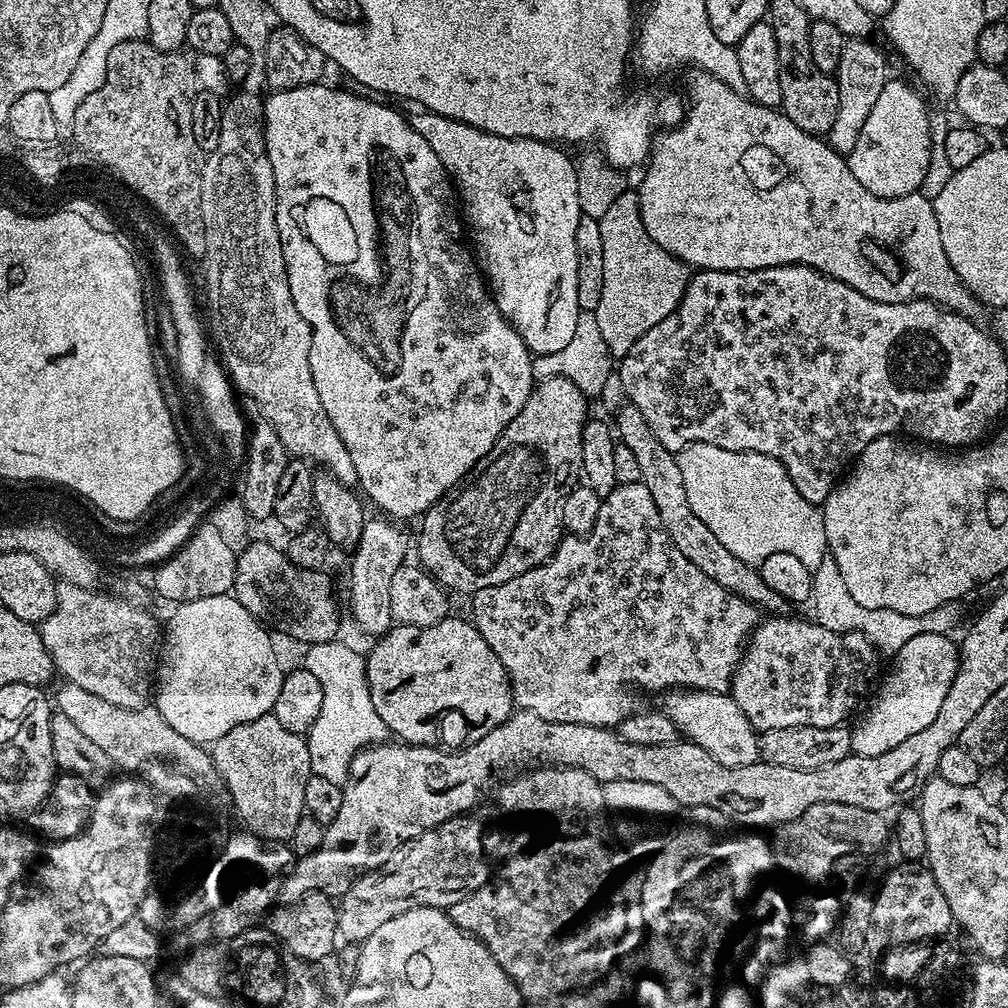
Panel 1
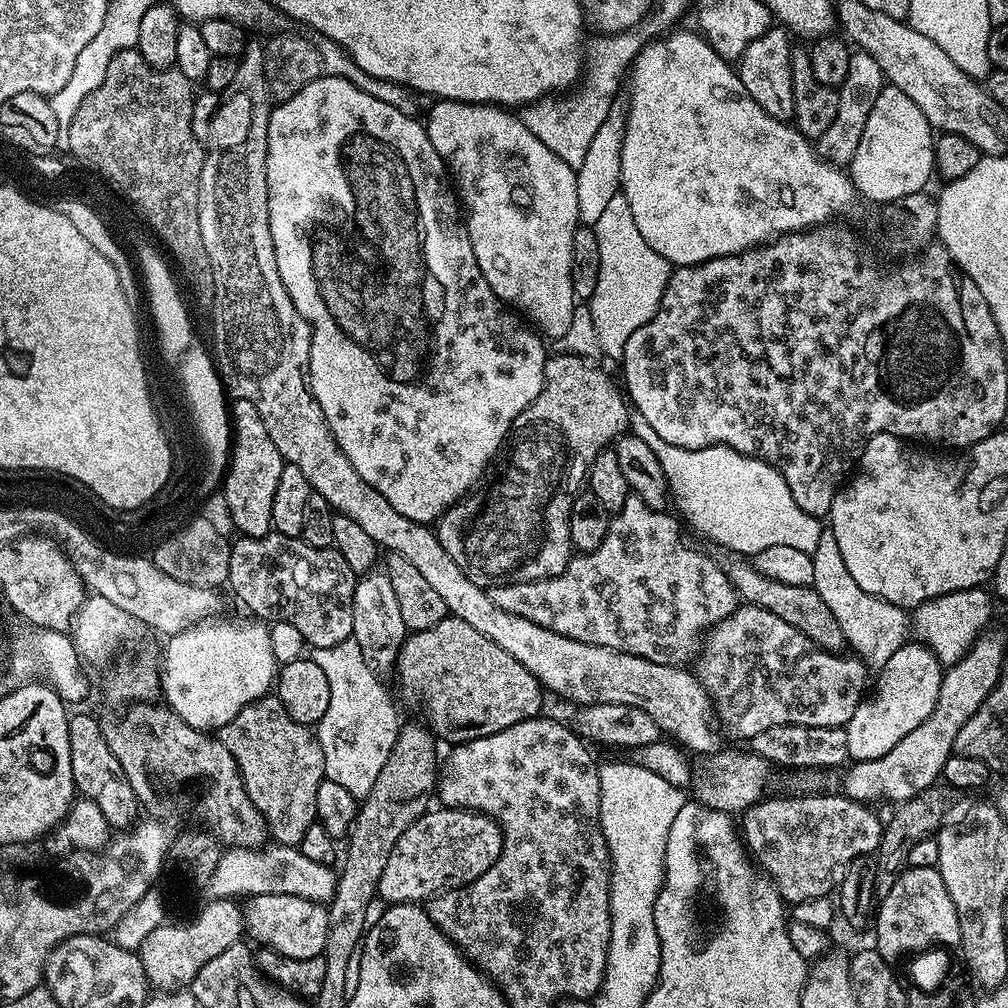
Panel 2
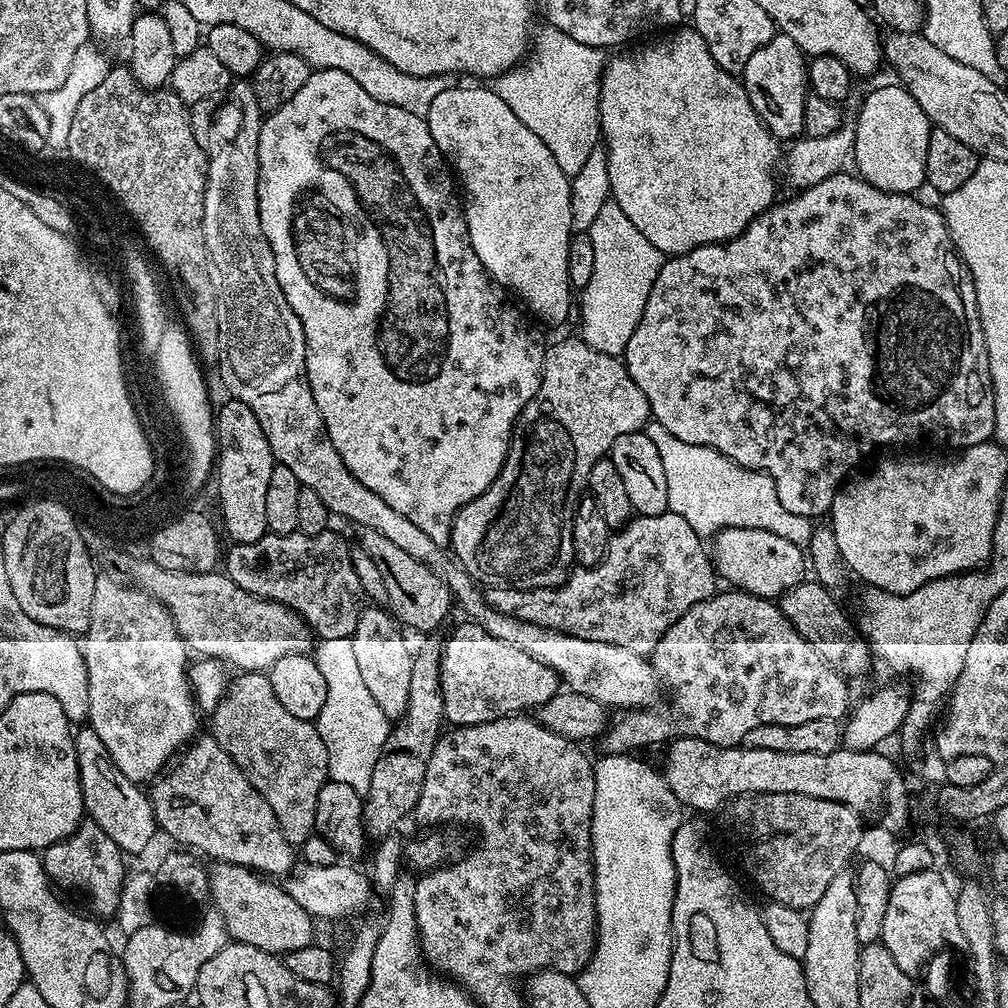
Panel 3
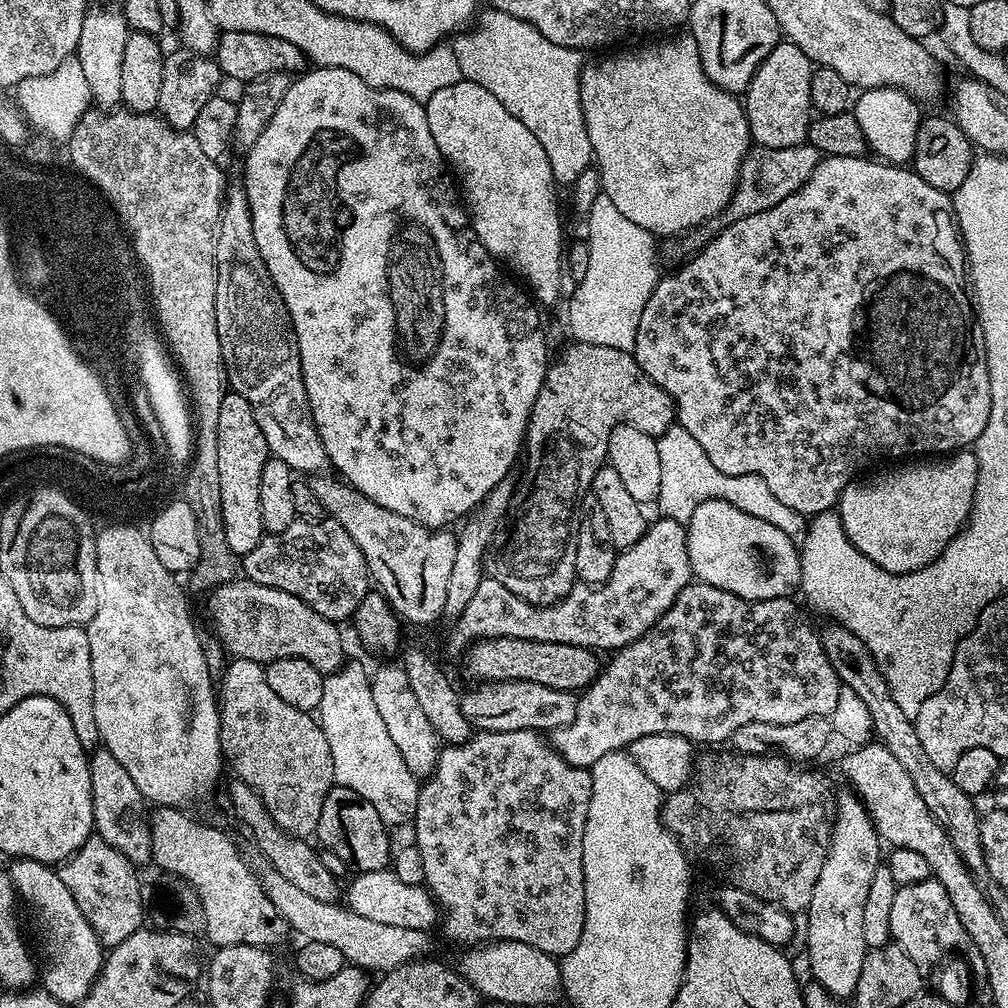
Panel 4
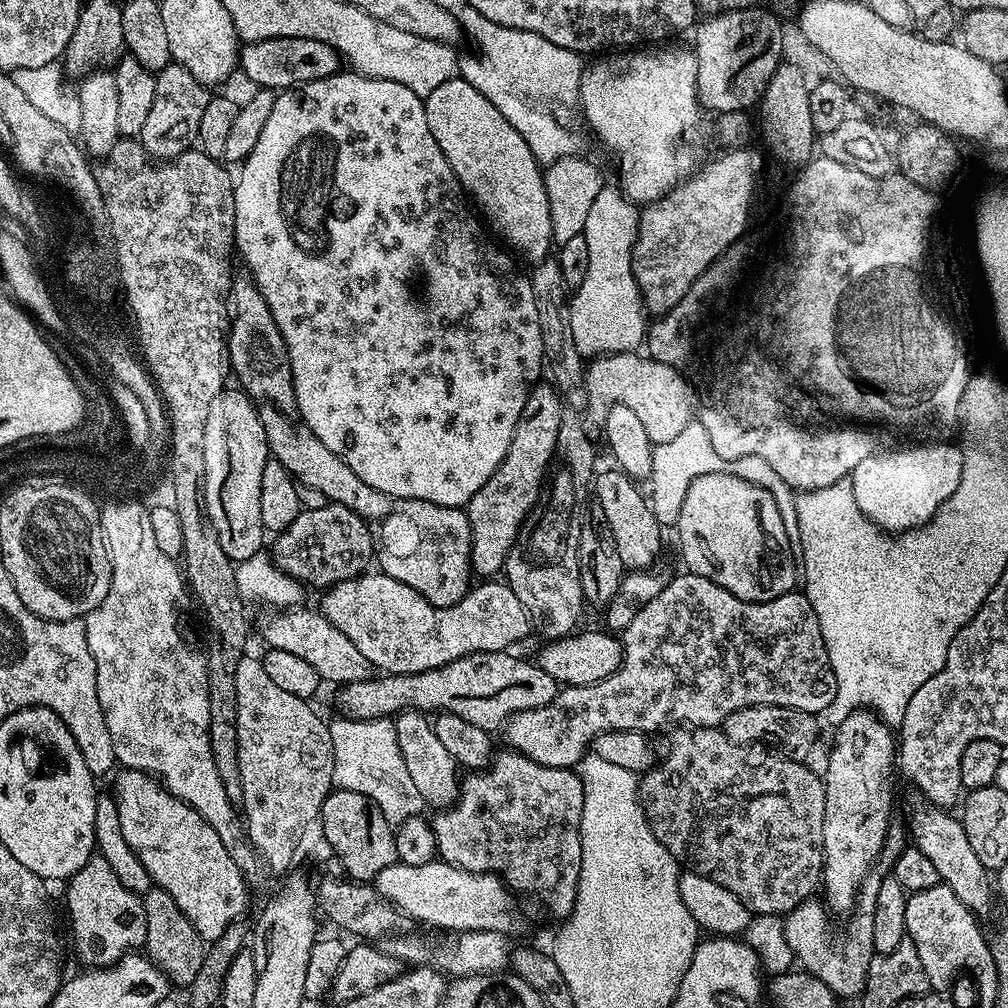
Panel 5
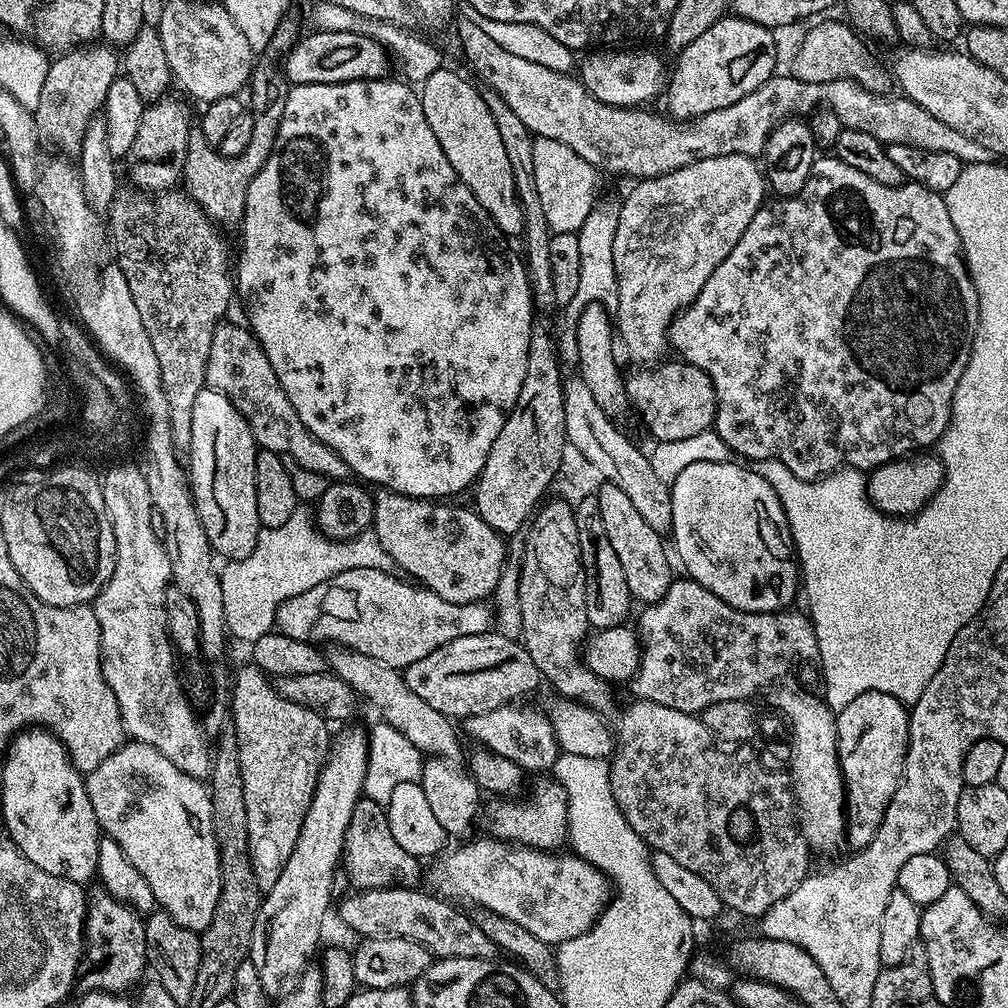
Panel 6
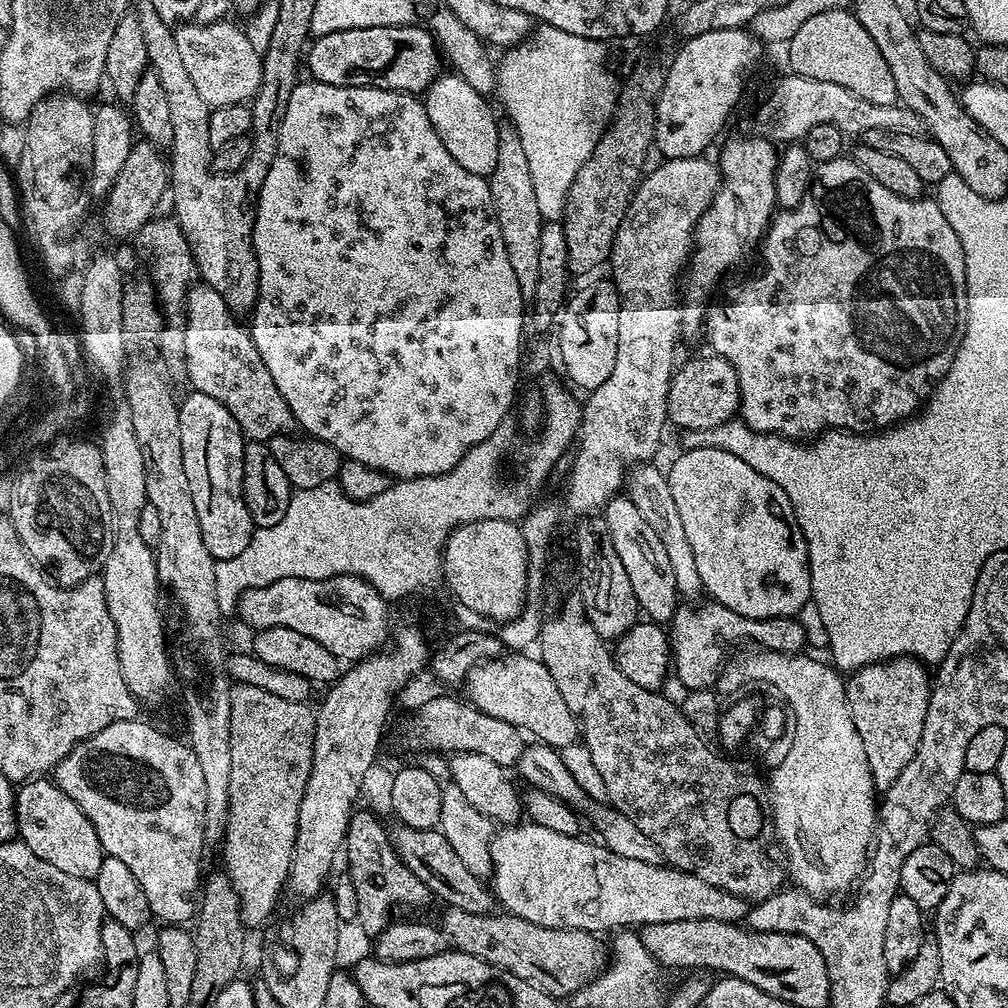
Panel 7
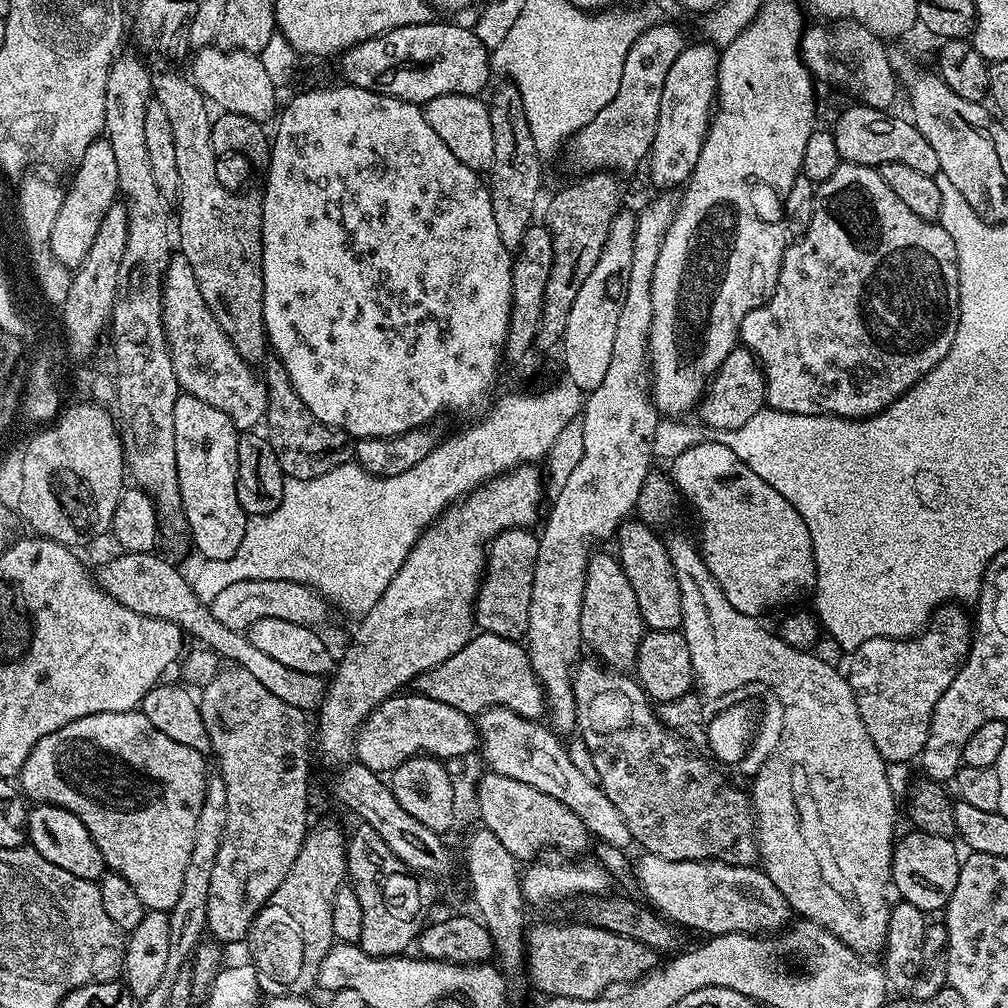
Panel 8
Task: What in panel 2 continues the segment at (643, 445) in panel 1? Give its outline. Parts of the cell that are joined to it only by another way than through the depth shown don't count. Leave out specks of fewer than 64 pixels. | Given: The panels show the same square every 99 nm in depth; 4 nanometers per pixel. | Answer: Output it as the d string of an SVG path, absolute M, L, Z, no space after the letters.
M727 550L719 554L721 556L718 556L718 560L726 578L732 583L732 589L743 603L753 604L762 610L770 610L770 614L778 614L782 622L794 626L794 630L806 634L810 642L828 652L839 653L845 647L846 641L841 627L838 626L834 615L830 614L829 607L822 602L811 586L786 586L786 582L774 582L774 578L766 578L745 557Z

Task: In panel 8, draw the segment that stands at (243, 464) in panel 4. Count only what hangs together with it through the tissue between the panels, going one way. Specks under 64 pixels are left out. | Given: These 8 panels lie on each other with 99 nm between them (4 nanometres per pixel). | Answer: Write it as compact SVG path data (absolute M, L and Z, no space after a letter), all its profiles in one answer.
M181 394L174 406L174 454L184 523L191 543L192 540L196 543L204 560L234 558L234 550L242 546L242 534L246 534L249 518L238 502L236 489L237 428L222 410L214 410L214 406L206 406L206 402L198 398Z

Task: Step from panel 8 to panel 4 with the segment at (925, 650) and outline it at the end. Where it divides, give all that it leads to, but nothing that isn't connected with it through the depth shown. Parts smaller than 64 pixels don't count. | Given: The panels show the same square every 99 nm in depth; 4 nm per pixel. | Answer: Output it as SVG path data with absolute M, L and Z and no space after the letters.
M847 791L835 797L826 862L822 862L822 874L818 874L818 882L814 882L806 909L806 955L812 967L811 979L832 996L841 998L852 998L856 994L858 974L862 974L862 962L869 950L862 931L862 913L874 870L882 867L882 841L874 822L855 791Z

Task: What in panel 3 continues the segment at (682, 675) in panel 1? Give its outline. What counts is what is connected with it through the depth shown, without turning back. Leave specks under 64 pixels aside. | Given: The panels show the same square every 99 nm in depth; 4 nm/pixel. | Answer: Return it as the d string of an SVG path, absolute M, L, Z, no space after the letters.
M667 511L657 516L633 515L632 519L613 535L612 541L608 543L606 558L598 566L593 568L573 567L572 571L568 573L568 579L556 588L488 588L486 599L489 606L497 608L502 614L513 616L515 620L537 624L542 628L549 628L555 632L564 632L567 636L586 638L590 642L610 642L614 646L626 646L626 650L634 650L634 654L648 656L658 646L662 634L666 634L684 614L689 612L698 602L708 600L716 595L718 591L716 580L718 581L718 573L705 541L696 533L694 526L690 526L690 522L686 522L686 518Z

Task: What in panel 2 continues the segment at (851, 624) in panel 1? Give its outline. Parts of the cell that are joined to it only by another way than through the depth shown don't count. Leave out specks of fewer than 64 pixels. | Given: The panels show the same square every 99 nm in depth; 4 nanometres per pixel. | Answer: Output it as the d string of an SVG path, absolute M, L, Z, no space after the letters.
M830 528L821 529L812 561L814 582L811 587L834 615L849 649L861 658L869 671L880 671L894 651L907 643L910 636L909 613L884 599L875 598L858 586L839 553L838 542Z

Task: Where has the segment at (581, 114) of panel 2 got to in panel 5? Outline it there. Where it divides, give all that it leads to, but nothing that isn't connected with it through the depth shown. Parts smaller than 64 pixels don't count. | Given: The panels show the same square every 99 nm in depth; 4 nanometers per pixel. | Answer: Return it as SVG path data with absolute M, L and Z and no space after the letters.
M467 6L461 8L458 15L463 31L467 39L469 36L476 43L480 53L459 57L459 79L470 82L478 94L490 98L498 114L522 134L526 146L530 146L541 165L577 155L576 136L566 125L556 121L555 108L556 104L571 96L573 99L579 93L581 57L562 46L554 46L554 42L541 40L538 34L495 24L478 14L478 10Z

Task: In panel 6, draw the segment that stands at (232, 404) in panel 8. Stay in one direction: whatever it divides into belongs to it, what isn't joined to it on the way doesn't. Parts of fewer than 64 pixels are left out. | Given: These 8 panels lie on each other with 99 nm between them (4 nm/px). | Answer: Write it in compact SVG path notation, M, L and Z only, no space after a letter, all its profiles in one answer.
M221 322L216 325L214 338L210 342L210 358L206 362L207 387L224 392L226 398L246 418L250 426L250 434L254 434L257 445L265 452L277 452L279 456L298 462L306 470L314 470L314 474L327 476L329 481L348 480L350 473L346 462L326 442L314 438L310 430L298 418L298 410L290 406L290 398L286 398L286 390L278 382L262 346L247 327L239 328L236 324Z

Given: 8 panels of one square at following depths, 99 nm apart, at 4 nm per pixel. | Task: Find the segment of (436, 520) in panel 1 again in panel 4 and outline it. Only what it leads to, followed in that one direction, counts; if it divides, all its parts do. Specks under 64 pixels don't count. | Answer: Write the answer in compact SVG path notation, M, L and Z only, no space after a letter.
M572 342L569 345L569 348L557 360L555 357L549 363L548 373L542 382L542 390L538 390L538 398L532 407L532 413L528 419L528 430L522 445L522 467L519 469L519 472L521 471L520 481L518 479L515 481L512 500L508 504L508 514L504 517L500 527L496 529L492 545L488 547L488 553L484 555L484 571L487 579L502 582L502 586L506 586L506 590L510 590L510 594L518 594L518 598L541 606L557 604L560 599L568 595L568 591L571 590L573 584L577 583L576 567L574 566L574 550L576 549L574 521L578 515L581 496L591 489L594 474L598 474L598 470L608 459L608 443L612 431L619 424L629 424L638 430L642 430L642 434L658 438L676 420L676 405L673 404L670 394L666 394L666 390L662 386L658 386L658 382L654 382L643 372L638 366L636 357L631 352L614 350L614 346L602 346L601 344Z

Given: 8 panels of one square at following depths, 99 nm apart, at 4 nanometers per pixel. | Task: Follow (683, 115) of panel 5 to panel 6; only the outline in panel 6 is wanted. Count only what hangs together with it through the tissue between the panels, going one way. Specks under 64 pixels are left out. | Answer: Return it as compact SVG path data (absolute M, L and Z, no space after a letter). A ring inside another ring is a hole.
M640 46L605 47L603 50L592 50L587 53L584 61L579 61L578 78L602 102L612 108L635 108L644 106L647 100L661 95L666 84L666 64L660 61L656 52ZM580 68L580 72L579 72Z

